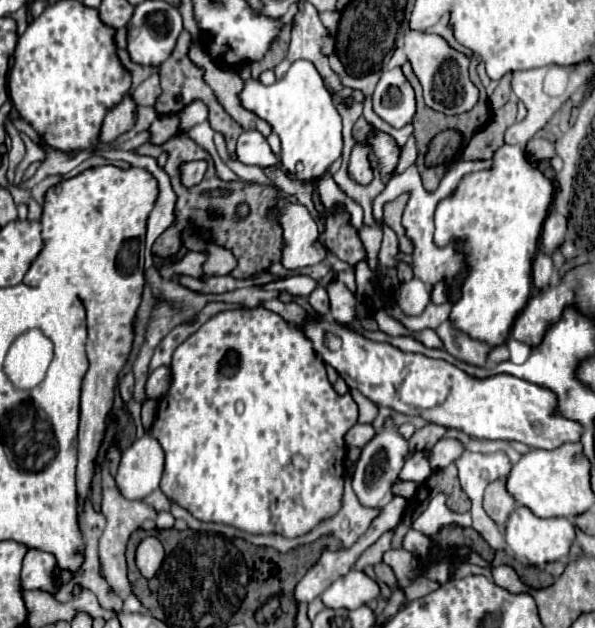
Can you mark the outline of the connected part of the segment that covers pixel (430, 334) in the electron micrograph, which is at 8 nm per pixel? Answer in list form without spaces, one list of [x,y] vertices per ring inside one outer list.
[[[424,329],[418,338],[428,348],[443,349],[443,343],[432,329]]]

